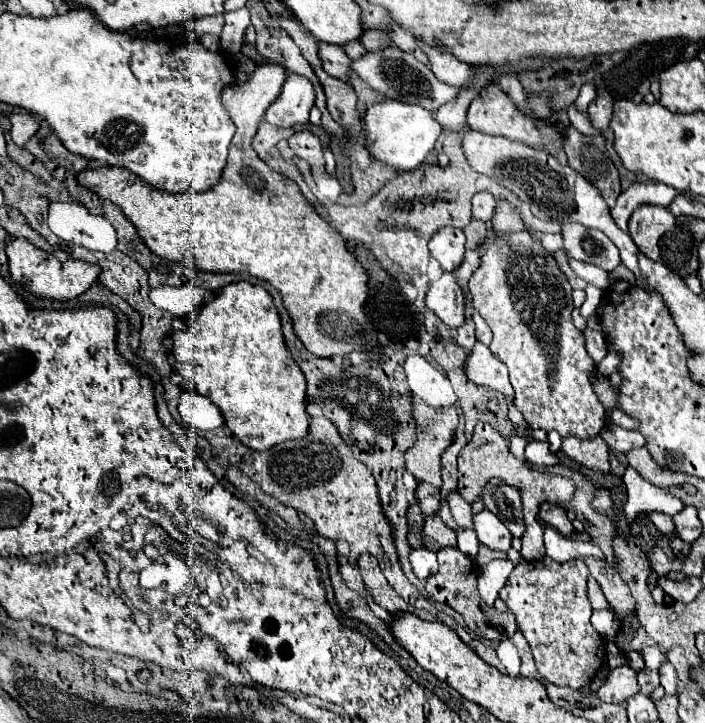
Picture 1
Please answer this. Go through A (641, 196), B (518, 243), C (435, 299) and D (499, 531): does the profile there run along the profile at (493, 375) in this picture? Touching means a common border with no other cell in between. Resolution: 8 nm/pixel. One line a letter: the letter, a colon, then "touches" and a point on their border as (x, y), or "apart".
A: apart
B: touches (507, 370)
C: apart
D: apart

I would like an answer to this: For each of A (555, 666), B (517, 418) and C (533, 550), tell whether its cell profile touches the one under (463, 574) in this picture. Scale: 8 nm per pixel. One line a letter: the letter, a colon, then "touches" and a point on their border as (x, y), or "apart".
A: touches (514, 617)
B: apart
C: apart

